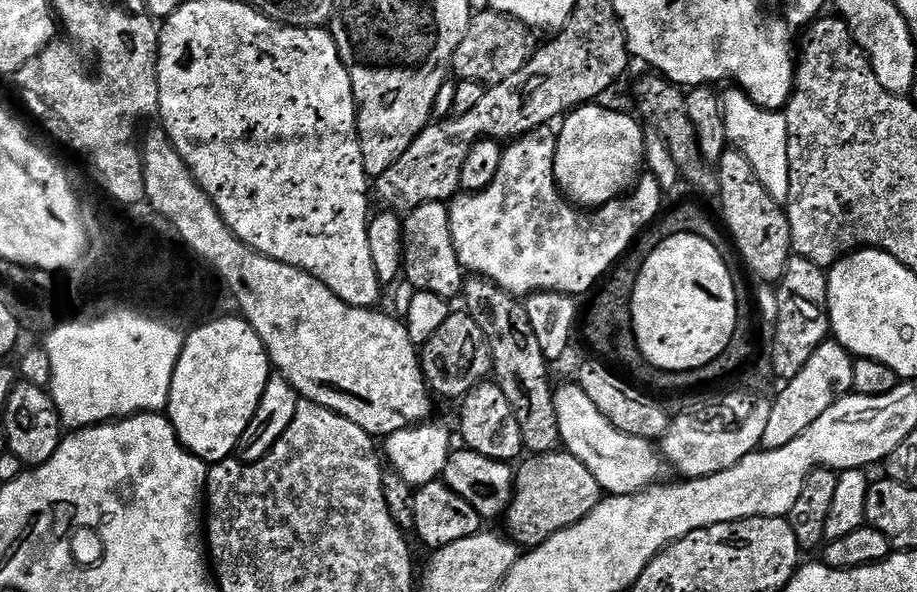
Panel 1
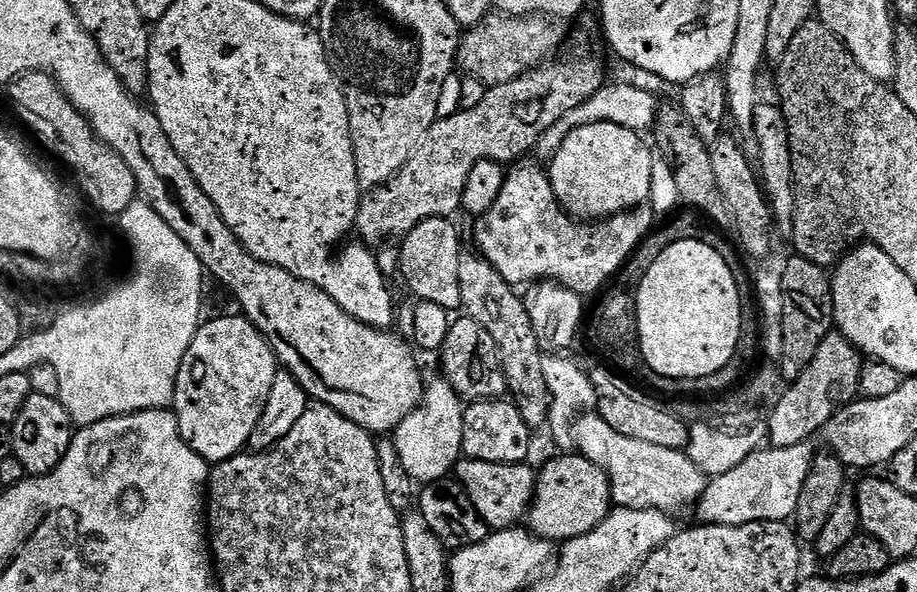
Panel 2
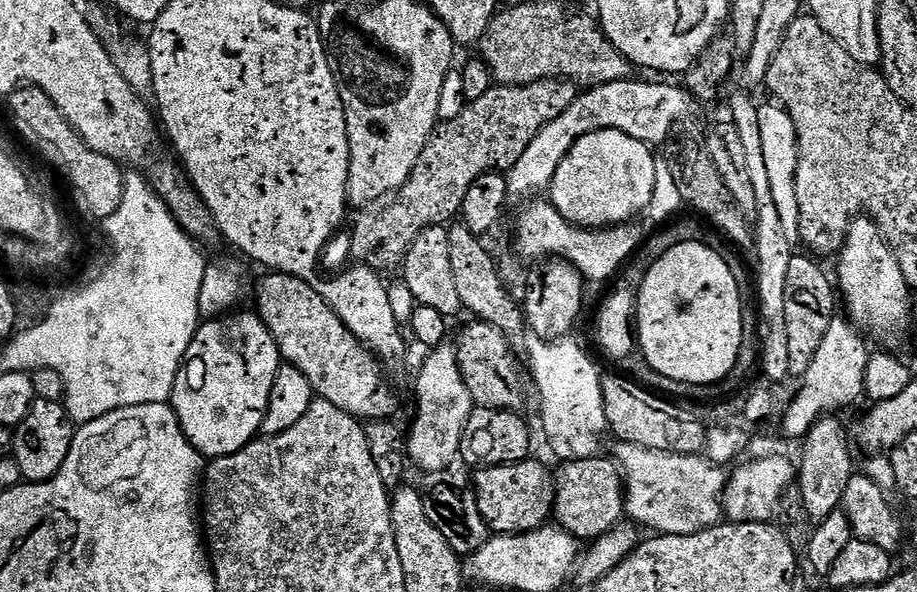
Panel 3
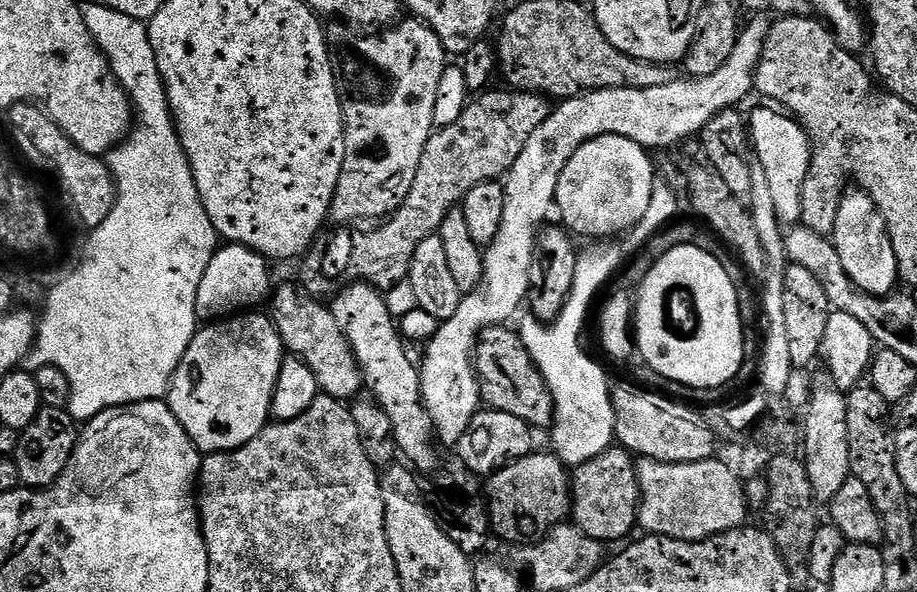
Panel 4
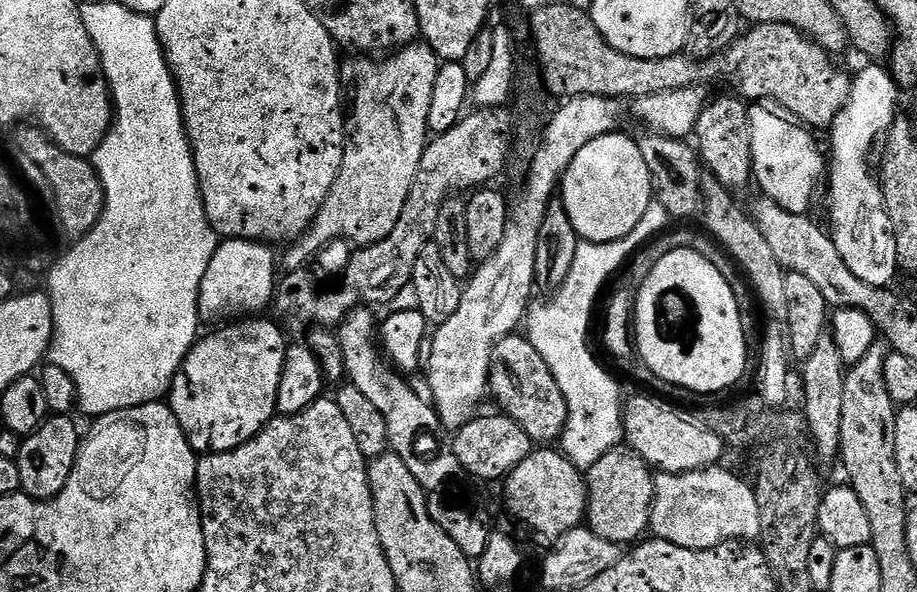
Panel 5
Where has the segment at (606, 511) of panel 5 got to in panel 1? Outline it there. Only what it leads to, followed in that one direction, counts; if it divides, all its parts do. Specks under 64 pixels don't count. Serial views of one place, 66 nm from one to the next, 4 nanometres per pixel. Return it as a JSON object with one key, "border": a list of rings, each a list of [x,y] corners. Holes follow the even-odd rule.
{"border":[[[567,450],[547,452],[545,456],[533,455],[528,459],[516,472],[516,491],[512,493],[512,504],[506,513],[507,535],[513,544],[524,550],[536,548],[560,530],[582,522],[602,499],[598,478]]]}

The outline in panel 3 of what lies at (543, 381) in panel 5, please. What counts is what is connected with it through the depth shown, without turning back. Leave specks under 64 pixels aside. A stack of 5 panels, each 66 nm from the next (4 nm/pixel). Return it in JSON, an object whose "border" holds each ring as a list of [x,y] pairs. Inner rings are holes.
{"border":[[[471,322],[460,332],[460,340],[455,341],[456,357],[466,390],[470,390],[473,405],[494,410],[523,413],[524,376],[520,364],[508,345],[509,337],[494,326],[483,322]]]}

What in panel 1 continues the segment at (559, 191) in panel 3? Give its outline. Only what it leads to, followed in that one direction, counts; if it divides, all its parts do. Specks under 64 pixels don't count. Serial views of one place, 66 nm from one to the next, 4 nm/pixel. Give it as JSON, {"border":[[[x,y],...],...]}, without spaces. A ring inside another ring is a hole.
{"border":[[[603,103],[581,104],[563,117],[556,138],[554,174],[561,193],[573,205],[595,210],[631,193],[646,168],[646,128],[635,115],[603,108]]]}

